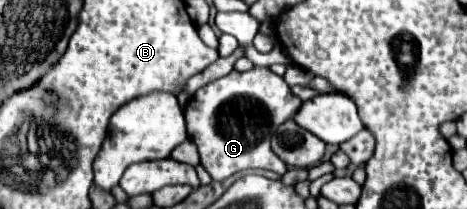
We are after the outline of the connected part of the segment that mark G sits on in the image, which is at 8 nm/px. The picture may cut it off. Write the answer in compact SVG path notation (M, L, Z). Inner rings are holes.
M266 67L246 73L230 71L226 77L198 89L186 105L188 137L196 143L202 167L214 181L224 181L236 171L268 169L286 173L286 163L270 149L270 139L278 125L296 115L302 101L290 91L286 81Z

